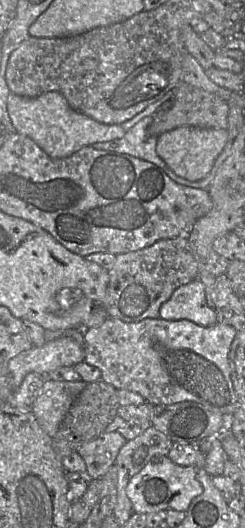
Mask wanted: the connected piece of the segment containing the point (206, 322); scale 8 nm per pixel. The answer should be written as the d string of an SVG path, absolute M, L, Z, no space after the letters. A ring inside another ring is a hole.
M195 279L188 284L178 287L168 301L160 308L160 318L164 320L190 320L200 326L213 326L217 323L216 311L208 304L205 286L200 279Z

